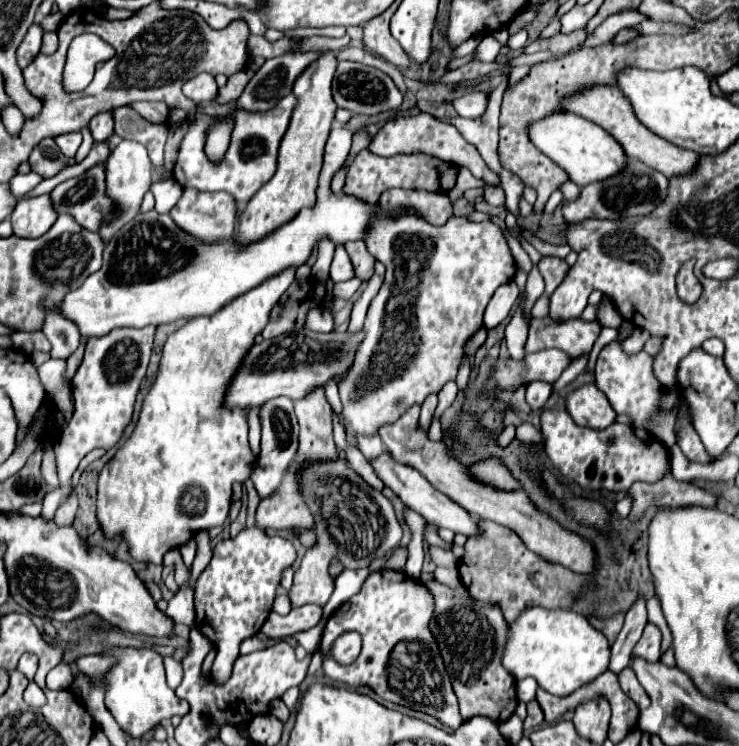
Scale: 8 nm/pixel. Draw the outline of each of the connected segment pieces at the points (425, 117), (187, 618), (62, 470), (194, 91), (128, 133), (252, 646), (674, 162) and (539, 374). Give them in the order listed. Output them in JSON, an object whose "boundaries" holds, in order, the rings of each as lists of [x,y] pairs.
{"boundaries":[[[[418,113],[418,115],[410,115],[410,117],[394,117],[390,119],[372,139],[370,151],[376,155],[400,155],[400,153],[425,153],[438,157],[443,161],[465,166],[469,168],[474,177],[484,180],[488,186],[500,186],[499,176],[486,165],[486,161],[482,159],[482,155],[478,153],[478,149],[468,143],[462,133],[452,125],[452,123],[444,123],[434,119],[430,113]]],[[[180,587],[180,591],[168,601],[166,613],[176,621],[184,625],[192,625],[194,621],[194,593],[188,587]]],[[[156,327],[144,329],[116,329],[104,337],[88,339],[86,353],[82,365],[78,367],[72,379],[72,393],[74,393],[74,415],[68,427],[62,431],[60,439],[54,445],[56,461],[58,461],[58,479],[60,487],[56,487],[42,505],[42,519],[54,519],[56,509],[60,503],[72,493],[72,475],[90,451],[102,447],[112,449],[124,435],[124,429],[132,421],[136,395],[140,391],[140,383],[146,377],[150,353],[152,353],[152,339]]],[[[196,75],[184,85],[184,95],[190,97],[196,103],[202,101],[216,101],[218,97],[218,85],[212,75]]],[[[118,107],[114,113],[114,133],[122,139],[132,139],[142,143],[152,159],[154,165],[154,179],[170,179],[170,175],[164,171],[162,165],[162,151],[166,145],[166,137],[170,131],[170,125],[166,123],[148,123],[148,119],[142,119],[134,109],[130,107]]],[[[248,637],[240,643],[240,653],[252,653],[252,651],[258,651],[262,647],[268,647],[268,645],[274,645],[276,641],[268,641],[268,643],[262,643],[258,637]]],[[[594,87],[592,91],[588,89],[576,97],[570,97],[568,103],[564,103],[564,107],[566,107],[566,111],[578,113],[584,119],[606,129],[624,147],[628,157],[640,159],[644,165],[660,171],[668,179],[688,175],[692,169],[696,169],[696,163],[700,159],[698,153],[676,147],[676,145],[668,143],[666,139],[660,139],[660,135],[652,133],[648,127],[644,127],[644,123],[640,123],[640,119],[636,119],[636,113],[632,111],[632,103],[628,103],[628,97],[616,87]]],[[[544,349],[532,355],[526,355],[522,363],[516,361],[496,361],[494,363],[494,377],[490,387],[496,391],[498,387],[520,387],[536,379],[544,379],[548,383],[558,381],[562,371],[572,363],[570,355],[562,349]]]]}

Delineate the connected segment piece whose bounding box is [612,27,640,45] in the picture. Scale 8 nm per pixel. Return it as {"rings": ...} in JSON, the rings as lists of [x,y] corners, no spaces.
{"rings":[[[628,27],[628,29],[622,29],[620,33],[616,33],[616,35],[614,35],[614,39],[612,39],[612,43],[616,43],[616,45],[622,45],[622,43],[628,43],[628,41],[636,39],[638,35],[640,35],[640,31],[636,31],[636,29]]]}

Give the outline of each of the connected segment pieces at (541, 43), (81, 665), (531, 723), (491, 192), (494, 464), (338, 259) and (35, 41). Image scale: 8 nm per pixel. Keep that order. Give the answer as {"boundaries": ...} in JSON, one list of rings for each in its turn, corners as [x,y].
{"boundaries":[[[[576,31],[570,35],[554,35],[547,39],[537,39],[524,48],[525,54],[533,54],[538,51],[547,51],[552,55],[568,55],[568,51],[582,45],[586,37],[586,31]]],[[[82,655],[76,659],[76,665],[82,673],[90,673],[90,675],[102,675],[106,669],[110,669],[110,659],[108,657],[100,657],[100,655]]],[[[534,701],[528,703],[528,717],[524,719],[524,729],[532,729],[532,727],[538,727],[544,723],[544,713],[542,713],[542,707]]],[[[502,187],[486,189],[484,195],[486,195],[486,201],[488,201],[490,205],[494,205],[494,207],[504,207],[504,203],[506,203],[506,195],[504,195],[504,189],[502,189]]],[[[498,457],[480,459],[468,465],[468,471],[474,479],[484,479],[484,483],[492,483],[492,487],[500,487],[500,491],[522,491],[520,481],[510,475],[510,469],[506,469],[506,465]]],[[[338,245],[336,253],[334,253],[334,259],[332,259],[332,265],[330,265],[330,279],[334,283],[338,283],[338,281],[348,281],[352,277],[354,277],[354,269],[352,269],[350,257],[344,251],[344,247]]],[[[34,23],[34,25],[28,29],[24,41],[20,43],[20,47],[18,47],[18,51],[16,51],[16,59],[18,59],[18,65],[20,65],[22,69],[40,53],[42,35],[44,35],[44,29],[42,29],[40,23]]]]}

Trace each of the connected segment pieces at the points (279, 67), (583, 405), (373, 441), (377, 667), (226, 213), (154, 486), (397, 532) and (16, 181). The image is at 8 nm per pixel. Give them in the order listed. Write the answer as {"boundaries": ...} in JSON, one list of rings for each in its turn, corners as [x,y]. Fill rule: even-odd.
{"boundaries":[[[[316,51],[306,53],[286,53],[274,59],[268,59],[246,85],[244,93],[238,99],[238,109],[252,113],[272,109],[284,95],[292,91],[296,77],[318,57]]],[[[594,383],[572,391],[566,397],[566,409],[576,423],[592,429],[606,429],[616,421],[608,397]]],[[[366,437],[366,439],[358,439],[360,441],[360,451],[364,453],[364,457],[366,459],[374,459],[376,455],[382,455],[382,451],[384,451],[384,445],[382,445],[382,441],[380,441],[380,437]]],[[[398,569],[372,571],[360,591],[346,603],[346,607],[342,605],[334,611],[324,627],[320,653],[324,651],[326,677],[348,687],[370,687],[386,701],[428,713],[444,725],[458,729],[462,725],[458,701],[452,691],[436,637],[430,631],[432,615],[434,595],[428,587],[424,587],[424,583]],[[344,631],[358,631],[362,635],[362,653],[352,665],[346,667],[326,655],[332,639]]],[[[184,189],[184,195],[170,211],[170,217],[188,233],[192,233],[196,239],[204,243],[224,241],[234,235],[234,215],[236,215],[236,203],[228,193],[202,193],[194,189]]],[[[288,269],[256,289],[240,295],[216,315],[194,317],[184,327],[174,331],[164,349],[158,377],[144,399],[132,437],[104,465],[98,479],[98,509],[96,517],[106,539],[122,539],[134,561],[162,565],[166,551],[180,547],[200,529],[224,525],[230,509],[232,483],[244,483],[250,477],[250,467],[256,461],[248,447],[248,423],[242,409],[224,409],[222,399],[228,381],[236,367],[254,343],[254,335],[262,333],[268,315],[282,293],[294,283],[294,269]]],[[[336,459],[336,463],[320,463],[320,467],[312,467],[312,471],[304,471],[298,475],[300,493],[308,503],[312,517],[316,519],[316,547],[306,551],[296,575],[294,585],[290,589],[292,607],[316,603],[324,607],[334,593],[334,579],[330,577],[330,563],[336,559],[344,567],[370,567],[376,557],[388,557],[400,547],[402,527],[394,515],[392,503],[382,495],[382,491],[370,487],[360,475],[356,475],[344,459]],[[324,495],[330,497],[330,505],[324,507]]],[[[30,171],[30,173],[26,173],[26,175],[20,175],[20,173],[18,173],[18,175],[14,175],[14,177],[10,179],[8,187],[12,189],[14,197],[20,197],[20,195],[28,193],[30,189],[34,189],[40,181],[42,181],[42,177],[40,177],[38,173],[34,173],[34,171]]]]}

